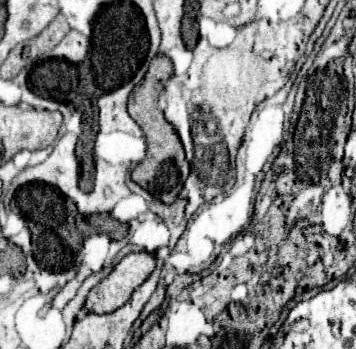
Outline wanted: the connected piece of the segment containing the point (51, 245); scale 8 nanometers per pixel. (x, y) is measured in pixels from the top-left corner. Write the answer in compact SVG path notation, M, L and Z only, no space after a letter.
M26 184L16 192L16 204L32 232L34 258L38 266L52 272L64 272L74 266L74 252L82 248L84 236L74 226L74 204L50 184Z

